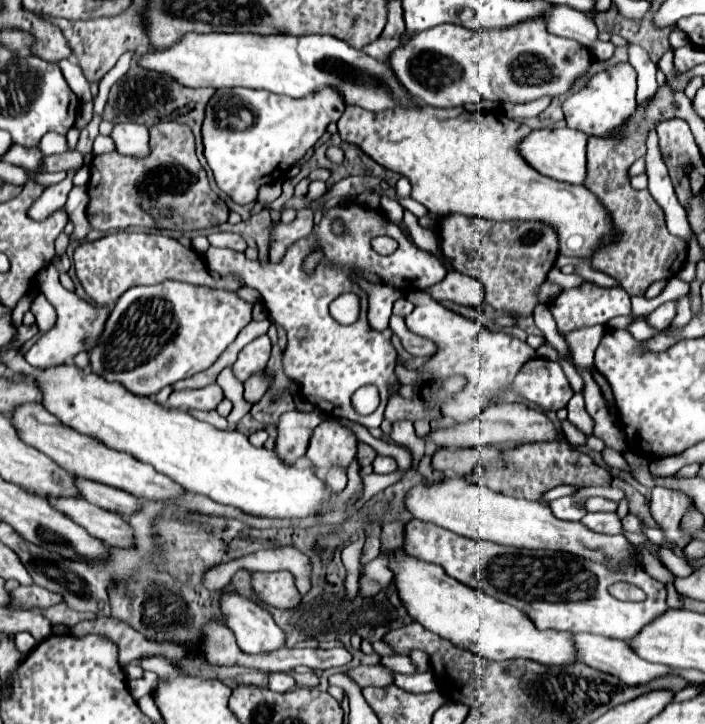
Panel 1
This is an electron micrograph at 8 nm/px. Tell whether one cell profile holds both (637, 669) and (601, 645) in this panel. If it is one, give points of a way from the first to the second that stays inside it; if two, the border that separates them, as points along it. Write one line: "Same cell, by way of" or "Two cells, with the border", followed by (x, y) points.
Same cell, by way of (618, 658)

